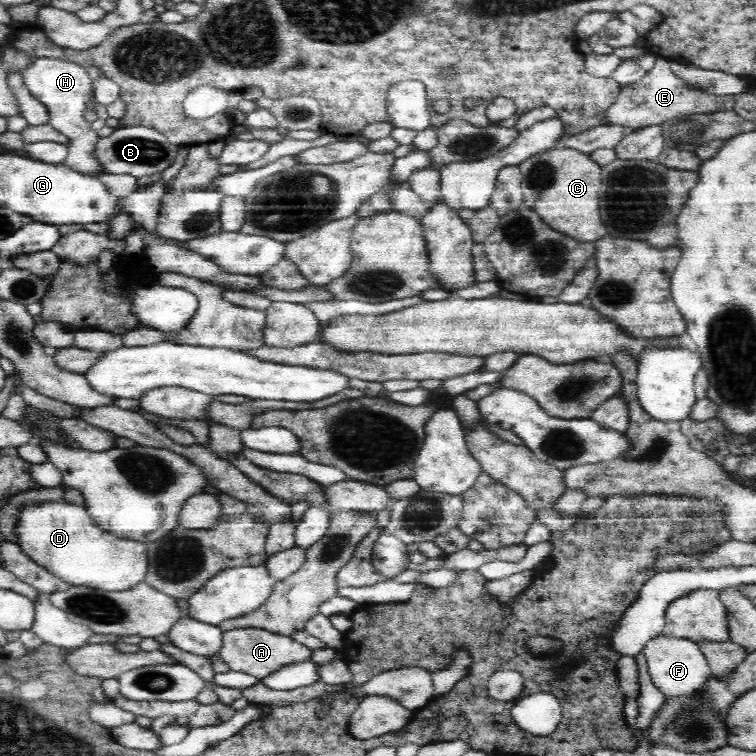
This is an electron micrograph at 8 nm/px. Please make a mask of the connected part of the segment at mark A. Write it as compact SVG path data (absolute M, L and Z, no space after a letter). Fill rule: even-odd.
M244 628L225 633L223 642L224 646L218 657L224 659L232 670L247 672L258 680L262 680L282 668L291 667L292 664L312 661L313 649L290 636L278 635L260 628Z

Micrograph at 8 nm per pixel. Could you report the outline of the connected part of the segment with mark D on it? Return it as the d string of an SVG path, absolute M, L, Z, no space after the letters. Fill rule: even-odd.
M30 500L18 507L14 520L14 539L20 553L31 562L64 580L71 586L100 588L105 591L122 591L136 586L145 579L148 571L149 544L122 538L102 528L99 521L89 512L85 503L75 504L63 500Z

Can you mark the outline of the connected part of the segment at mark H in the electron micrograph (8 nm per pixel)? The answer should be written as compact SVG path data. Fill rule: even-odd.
M38 59L22 76L23 82L32 93L46 103L50 111L50 124L68 140L68 156L64 164L85 175L106 176L110 171L99 156L100 135L95 132L82 113L96 100L92 76L86 66L70 60Z

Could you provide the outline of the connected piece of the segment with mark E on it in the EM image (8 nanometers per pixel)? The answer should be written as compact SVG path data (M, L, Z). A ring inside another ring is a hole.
M657 57L654 67L647 72L647 76L631 87L621 89L614 104L601 110L597 118L606 125L632 126L636 128L661 125L670 120L684 115L716 114L716 112L732 112L735 107L735 97L716 98L703 92L694 92L688 89L678 77L671 72L671 63Z

